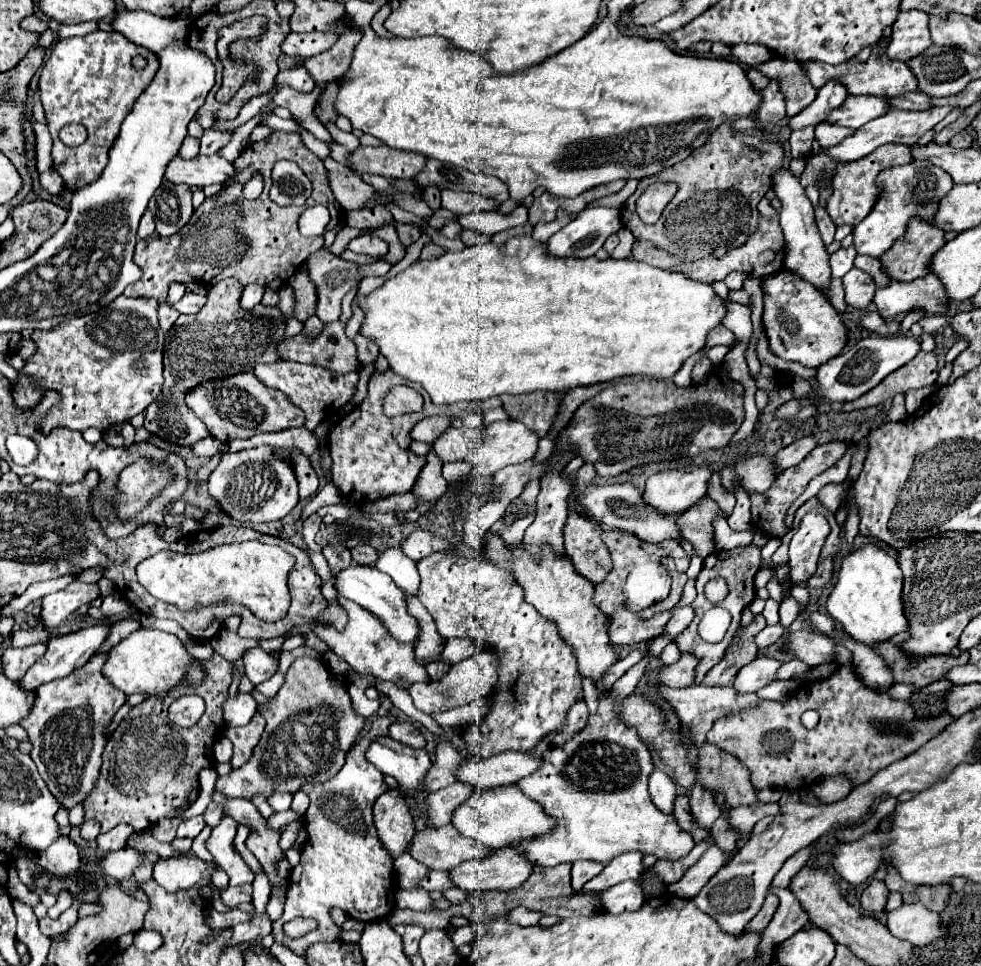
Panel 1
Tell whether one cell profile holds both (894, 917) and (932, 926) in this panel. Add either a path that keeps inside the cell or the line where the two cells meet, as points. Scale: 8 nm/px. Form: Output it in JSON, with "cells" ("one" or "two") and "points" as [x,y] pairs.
{"cells":"one","points":[[913,925]]}

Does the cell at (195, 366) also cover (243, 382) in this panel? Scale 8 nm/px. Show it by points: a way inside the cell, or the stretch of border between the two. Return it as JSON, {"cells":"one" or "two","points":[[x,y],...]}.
{"cells":"two","points":[[188,406],[187,402],[185,402],[187,394],[191,393],[194,389],[200,388],[200,385],[233,377],[238,373],[252,372]]}

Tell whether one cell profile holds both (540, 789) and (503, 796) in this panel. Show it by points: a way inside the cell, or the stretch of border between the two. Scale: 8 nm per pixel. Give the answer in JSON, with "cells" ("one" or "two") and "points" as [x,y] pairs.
{"cells":"two","points":[[555,826],[555,820],[546,815],[544,808],[541,808],[540,804],[532,801],[529,797],[526,797],[518,788],[515,788],[515,784]]}

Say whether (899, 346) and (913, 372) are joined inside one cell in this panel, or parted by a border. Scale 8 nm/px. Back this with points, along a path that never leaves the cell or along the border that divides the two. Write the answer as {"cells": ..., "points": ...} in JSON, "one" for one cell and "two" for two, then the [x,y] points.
{"cells":"two","points":[[843,404],[855,401],[864,393],[875,389],[886,377],[895,373],[896,369],[907,365],[921,351]]}

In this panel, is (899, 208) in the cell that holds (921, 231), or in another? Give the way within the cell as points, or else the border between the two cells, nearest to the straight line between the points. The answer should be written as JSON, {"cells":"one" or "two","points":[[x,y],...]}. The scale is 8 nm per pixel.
{"cells":"two","points":[[879,258],[890,249],[896,239],[902,237],[907,229],[908,221],[913,216],[921,217],[923,220],[931,223]]}

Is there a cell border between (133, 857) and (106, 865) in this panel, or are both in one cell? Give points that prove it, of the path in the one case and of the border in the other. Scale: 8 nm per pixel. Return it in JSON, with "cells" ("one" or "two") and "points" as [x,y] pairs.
{"cells":"one","points":[[119,860]]}

